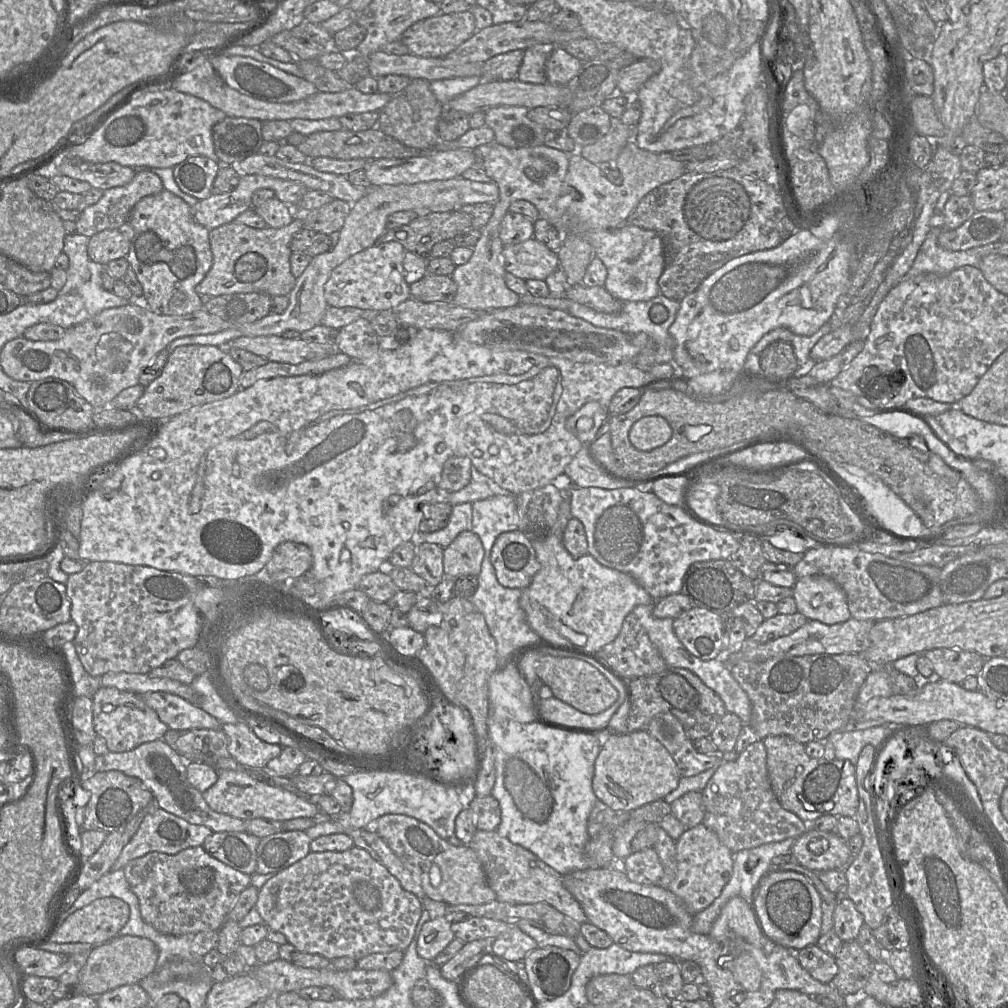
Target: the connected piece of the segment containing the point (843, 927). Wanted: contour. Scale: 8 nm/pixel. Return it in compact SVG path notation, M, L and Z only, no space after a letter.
M837 895L833 912L833 930L842 942L855 940L864 923L862 914L846 895Z

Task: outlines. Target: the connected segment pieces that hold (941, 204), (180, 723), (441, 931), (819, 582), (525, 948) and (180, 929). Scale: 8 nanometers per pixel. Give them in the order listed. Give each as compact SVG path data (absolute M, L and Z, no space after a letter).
M949 189L940 194L930 220L928 232L920 250L903 279L914 278L921 274L947 275L950 272L963 267L980 267L982 255L980 247L970 248L964 251L949 251L938 243L938 235L945 228L945 205L953 194Z
M166 692L137 694L171 730L222 729L222 724L200 707Z
M441 916L428 920L417 940L418 955L431 963L436 956L455 938L449 917Z
M824 575L797 578L793 586L797 612L808 620L833 625L845 622L852 616L842 587Z
M517 924L490 943L489 949L510 961L523 961L528 953L536 949L537 943L525 934Z
M203 846L187 848L174 855L150 852L130 861L124 872L139 899L142 918L158 931L170 935L218 931L240 893L251 884L251 875L216 859Z

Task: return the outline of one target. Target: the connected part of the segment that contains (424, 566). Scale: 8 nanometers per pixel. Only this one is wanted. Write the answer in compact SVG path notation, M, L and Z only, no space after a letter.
M417 542L417 549L411 570L423 578L428 590L436 587L445 577L443 566L444 548L437 544Z

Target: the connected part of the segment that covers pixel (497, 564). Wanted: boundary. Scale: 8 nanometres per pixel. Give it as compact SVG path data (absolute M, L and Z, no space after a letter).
M521 530L500 534L490 560L498 582L506 588L527 588L540 569L530 537Z

